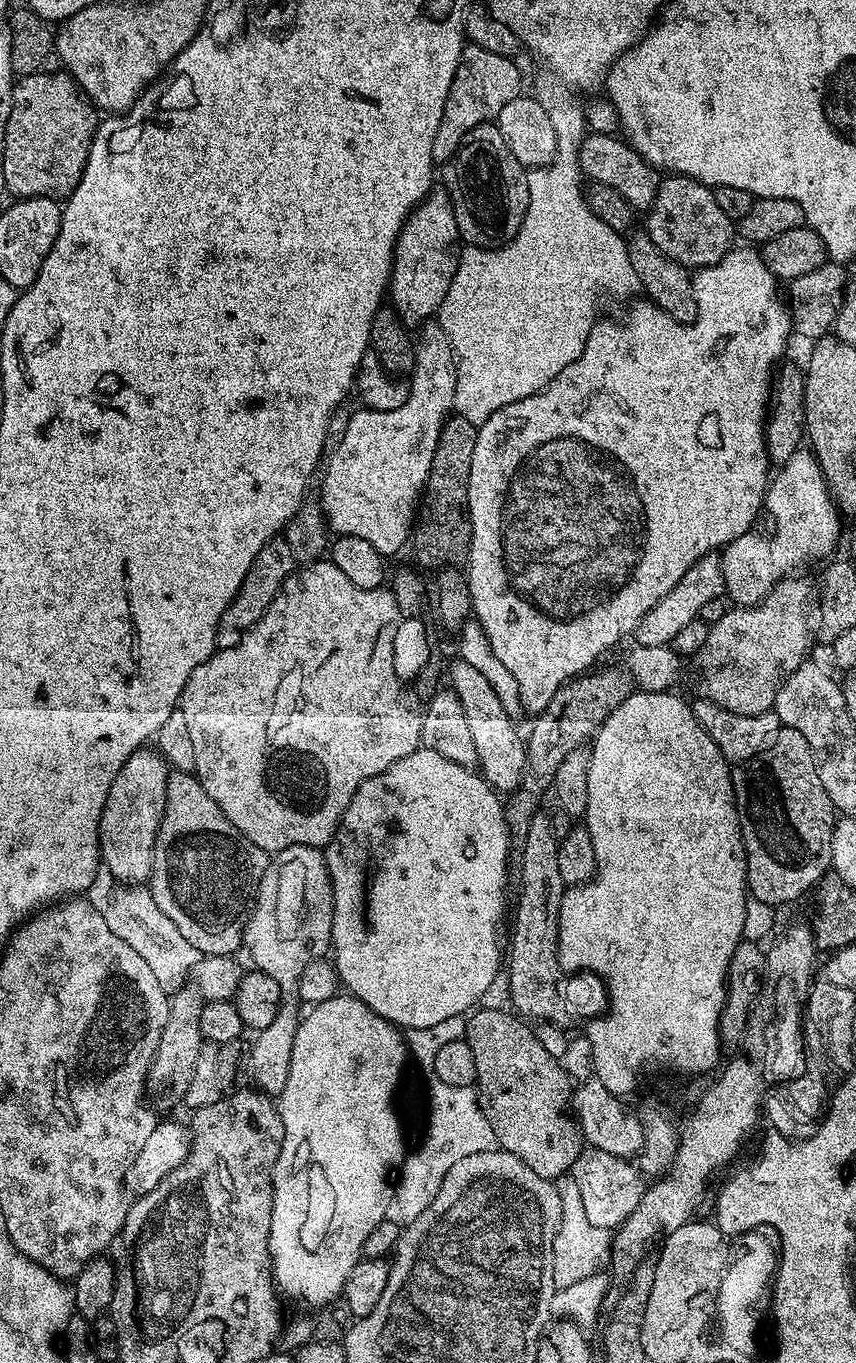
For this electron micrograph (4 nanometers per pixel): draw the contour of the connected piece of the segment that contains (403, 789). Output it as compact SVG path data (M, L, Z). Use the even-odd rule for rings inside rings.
M423 746L416 748L414 754L398 758L394 766L358 786L354 798L350 798L350 806L346 806L340 825L336 827L332 841L323 849L324 861L332 883L330 956L336 965L339 983L343 987L345 984L348 987L345 989L357 1000L370 1006L374 1014L386 1018L401 1030L438 1026L438 1022L446 1022L446 1018L464 1016L481 1003L479 1000L491 990L496 975L499 972L501 975L502 972L500 919L504 916L504 891L508 888L508 852L510 853L508 827L504 817L504 806L496 789L483 775L472 771L471 767L450 762L450 758L442 758L438 750L430 750Z

